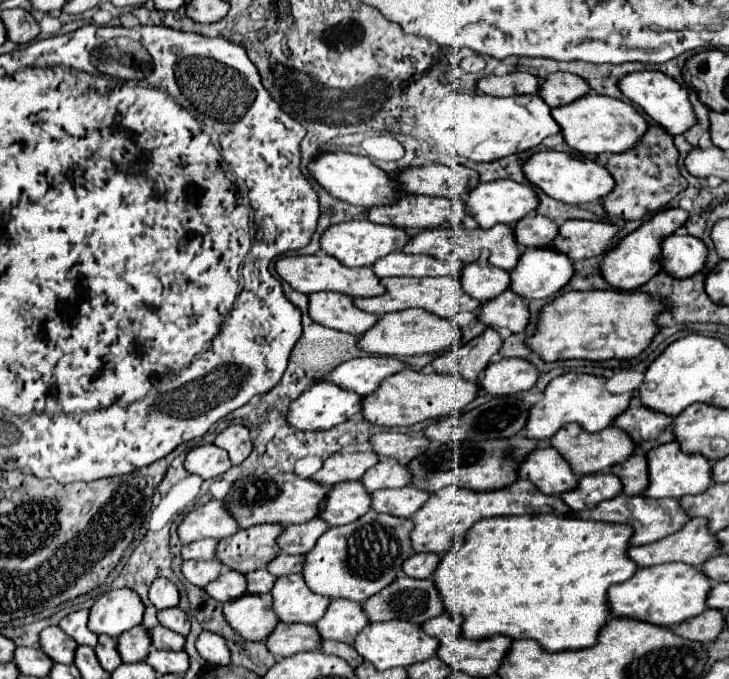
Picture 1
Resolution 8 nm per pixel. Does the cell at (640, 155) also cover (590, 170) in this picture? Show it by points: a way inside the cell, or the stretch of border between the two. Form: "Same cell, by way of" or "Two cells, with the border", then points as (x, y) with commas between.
Two cells, with the border (596, 160), (598, 165), (602, 165), (602, 167), (608, 169), (615, 176), (616, 182), (614, 190), (609, 195), (606, 195), (602, 202)

